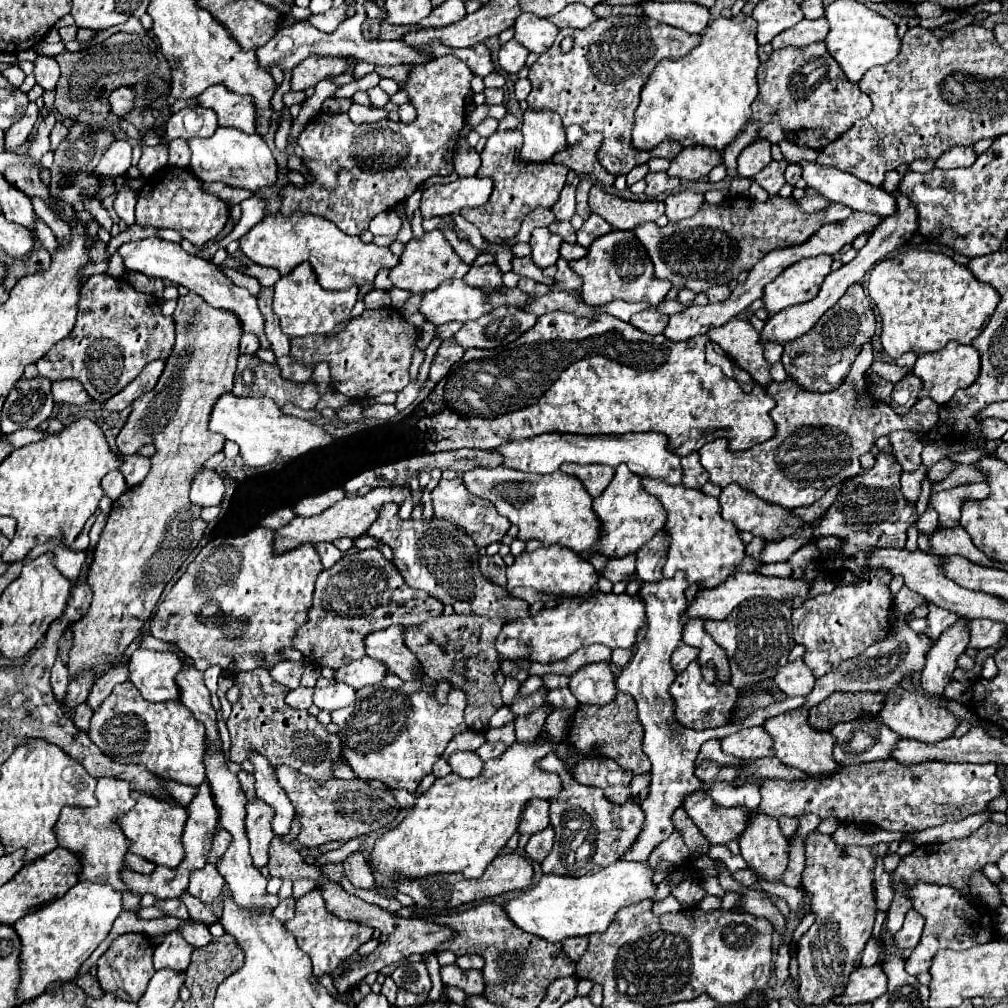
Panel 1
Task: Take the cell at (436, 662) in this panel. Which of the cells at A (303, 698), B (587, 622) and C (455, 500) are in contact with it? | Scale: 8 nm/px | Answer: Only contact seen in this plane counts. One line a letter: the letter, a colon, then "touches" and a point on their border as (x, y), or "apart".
A: apart
B: touches (494, 642)
C: apart

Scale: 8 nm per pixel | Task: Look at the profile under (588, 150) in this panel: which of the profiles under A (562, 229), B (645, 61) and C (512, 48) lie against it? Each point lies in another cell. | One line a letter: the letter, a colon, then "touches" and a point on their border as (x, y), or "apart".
A: apart
B: touches (599, 149)
C: apart

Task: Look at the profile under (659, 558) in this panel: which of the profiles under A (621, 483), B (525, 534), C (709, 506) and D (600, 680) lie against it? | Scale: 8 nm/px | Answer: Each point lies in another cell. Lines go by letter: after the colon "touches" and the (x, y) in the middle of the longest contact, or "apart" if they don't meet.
A: touches (649, 540)
B: apart
C: touches (666, 553)
D: apart

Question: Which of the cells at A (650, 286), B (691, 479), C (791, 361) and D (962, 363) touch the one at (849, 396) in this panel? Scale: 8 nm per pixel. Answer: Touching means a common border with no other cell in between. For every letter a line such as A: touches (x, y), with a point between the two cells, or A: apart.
A: apart
B: touches (702, 465)
C: touches (840, 383)
D: touches (930, 398)

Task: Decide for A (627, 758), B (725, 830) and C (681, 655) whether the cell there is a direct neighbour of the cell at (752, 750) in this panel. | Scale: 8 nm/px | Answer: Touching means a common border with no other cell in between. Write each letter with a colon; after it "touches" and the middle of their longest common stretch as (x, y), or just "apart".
A: apart
B: apart
C: apart

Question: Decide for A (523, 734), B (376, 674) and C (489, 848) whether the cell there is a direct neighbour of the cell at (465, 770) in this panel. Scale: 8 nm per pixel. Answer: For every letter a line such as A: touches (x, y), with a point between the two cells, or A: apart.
A: apart
B: apart
C: touches (470, 778)

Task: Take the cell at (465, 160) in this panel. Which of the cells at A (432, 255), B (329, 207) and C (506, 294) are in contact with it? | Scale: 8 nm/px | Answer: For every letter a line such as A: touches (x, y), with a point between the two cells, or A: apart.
A: apart
B: touches (454, 153)
C: apart

